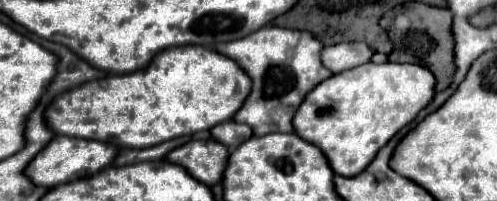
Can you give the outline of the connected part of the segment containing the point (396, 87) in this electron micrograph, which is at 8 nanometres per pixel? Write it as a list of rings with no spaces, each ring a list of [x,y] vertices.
[[[363,64],[359,68],[351,68],[339,74],[333,74],[325,82],[321,82],[315,90],[311,90],[305,98],[305,102],[299,106],[299,112],[295,114],[295,132],[315,144],[317,148],[327,154],[327,160],[331,162],[331,168],[335,174],[343,176],[355,176],[359,170],[367,168],[367,162],[375,158],[375,154],[413,118],[435,98],[435,76],[419,66],[419,64]]]

